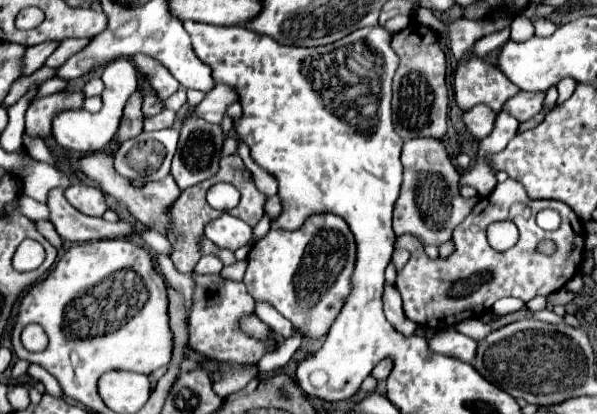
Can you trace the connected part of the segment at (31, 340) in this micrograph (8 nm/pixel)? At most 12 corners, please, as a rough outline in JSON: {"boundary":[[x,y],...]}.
{"boundary":[[38,324],[27,325],[21,334],[24,347],[42,351],[48,337]]}

